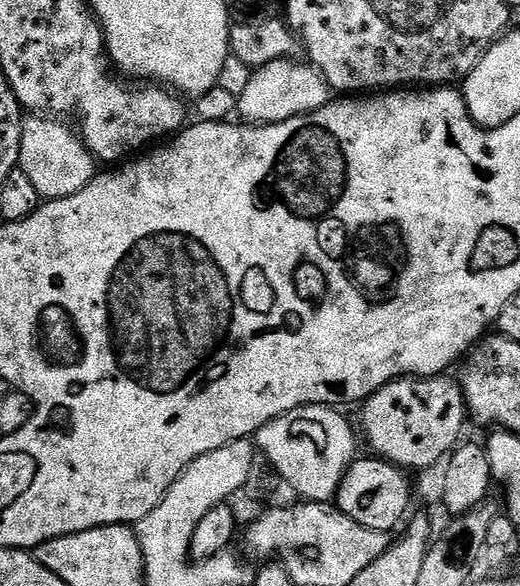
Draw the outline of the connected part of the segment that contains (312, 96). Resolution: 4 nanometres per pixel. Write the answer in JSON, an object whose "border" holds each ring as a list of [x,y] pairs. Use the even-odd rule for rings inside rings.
{"border":[[[288,58],[273,60],[252,72],[245,91],[237,98],[237,115],[240,120],[249,123],[280,123],[288,120],[289,117],[304,115],[323,108],[331,101],[332,93],[328,84],[324,83],[323,75],[310,64]]]}

